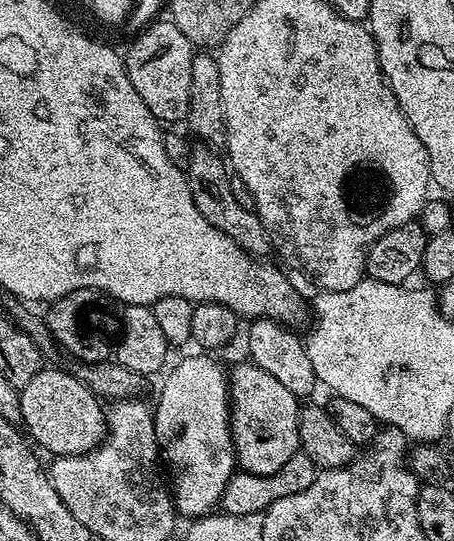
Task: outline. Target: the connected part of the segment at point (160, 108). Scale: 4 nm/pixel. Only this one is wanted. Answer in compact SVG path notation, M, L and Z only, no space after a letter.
M170 21L160 22L153 22L132 39L128 55L126 51L123 56L124 68L128 70L130 85L134 85L154 118L164 125L176 125L179 119L187 120L190 109L190 65L194 48L182 29Z

